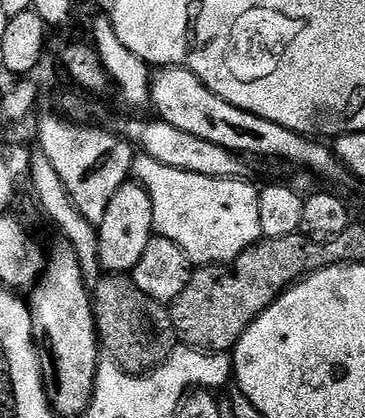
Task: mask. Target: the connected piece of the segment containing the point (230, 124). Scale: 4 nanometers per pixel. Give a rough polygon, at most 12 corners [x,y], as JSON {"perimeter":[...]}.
{"perimeter":[[185,67],[150,79],[150,107],[241,157],[349,182],[335,150],[222,101]]}

